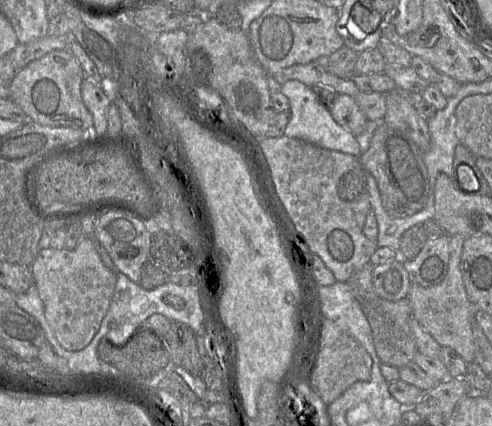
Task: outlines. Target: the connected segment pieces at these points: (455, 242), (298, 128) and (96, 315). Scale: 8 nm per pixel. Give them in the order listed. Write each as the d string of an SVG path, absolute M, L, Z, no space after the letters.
M461 234L450 236L450 261L445 278L439 284L428 287L411 284L406 298L410 302L412 316L424 331L429 333L439 345L453 349L466 363L469 363L475 361L473 326L476 307L467 297L460 270L465 238Z
M289 80L281 85L281 91L288 98L290 104L290 120L285 128L285 136L311 143L323 149L346 153L354 157L361 155L356 136L344 129L333 119L329 109L318 100L313 88L298 80Z
M83 235L83 239L72 250L42 249L30 266L34 284L44 304L45 318L58 342L67 351L80 351L92 341L108 312L117 282L118 272L105 267L90 238Z

